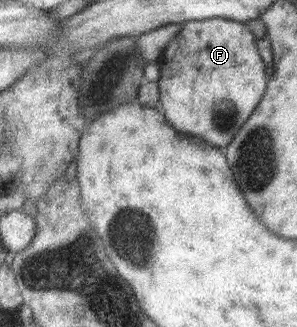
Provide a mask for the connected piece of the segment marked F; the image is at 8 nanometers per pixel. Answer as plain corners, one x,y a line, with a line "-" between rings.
226,18
186,23
182,32
170,42
160,61
162,110
172,125
182,132
210,140
214,146
230,146
268,92
267,62
260,50
259,39
247,24

